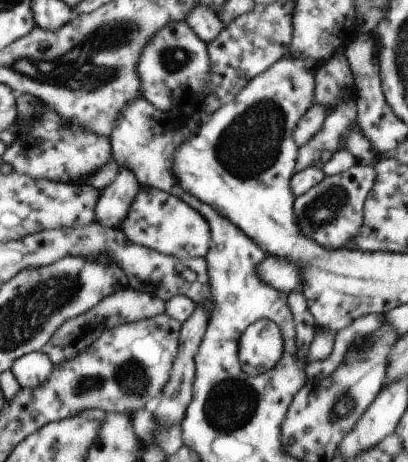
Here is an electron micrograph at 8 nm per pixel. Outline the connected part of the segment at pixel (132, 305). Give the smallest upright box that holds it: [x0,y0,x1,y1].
[41,288,166,365]

